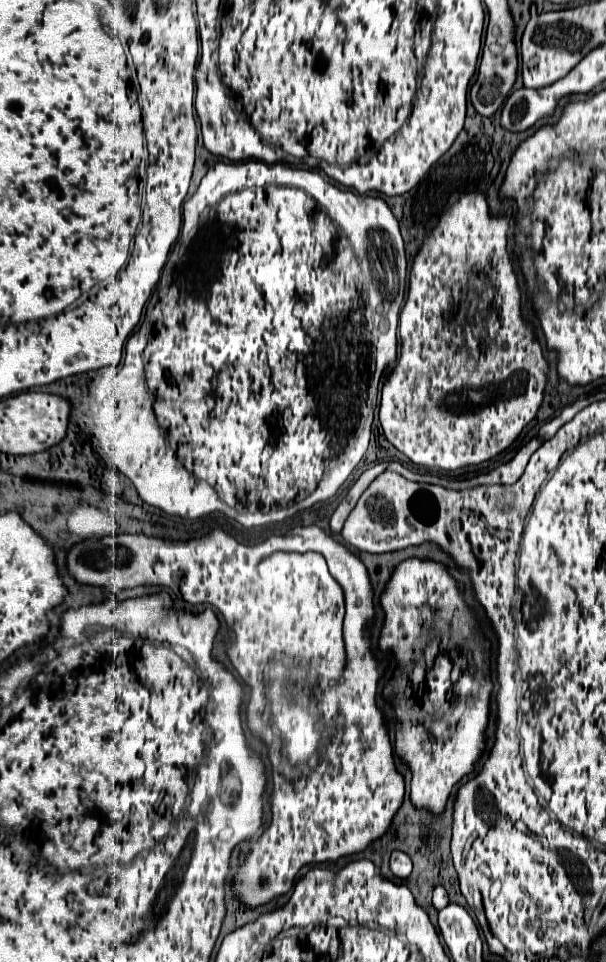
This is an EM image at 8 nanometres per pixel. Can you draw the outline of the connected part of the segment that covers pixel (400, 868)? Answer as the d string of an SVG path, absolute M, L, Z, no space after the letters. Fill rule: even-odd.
M392 852L390 858L390 870L398 878L408 878L412 872L412 858L404 852Z

